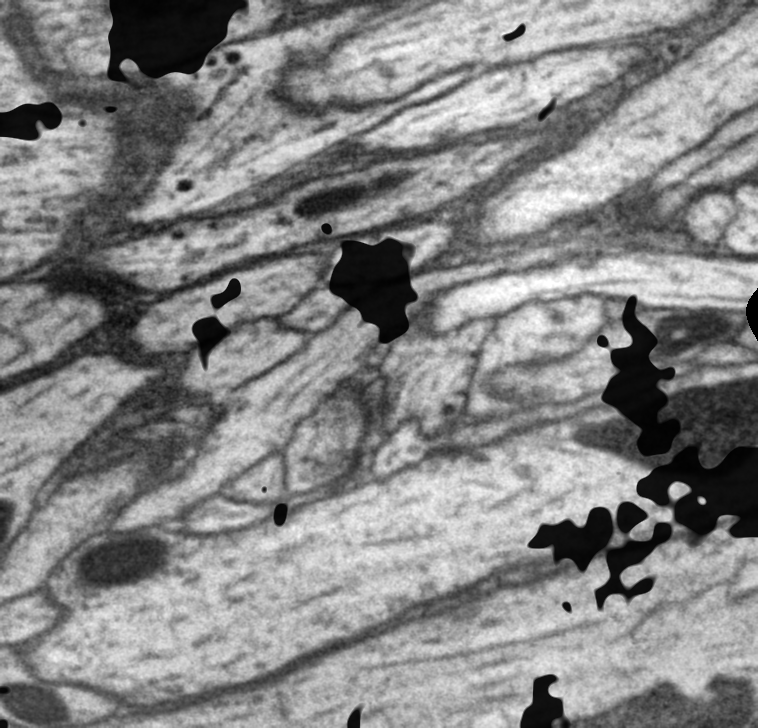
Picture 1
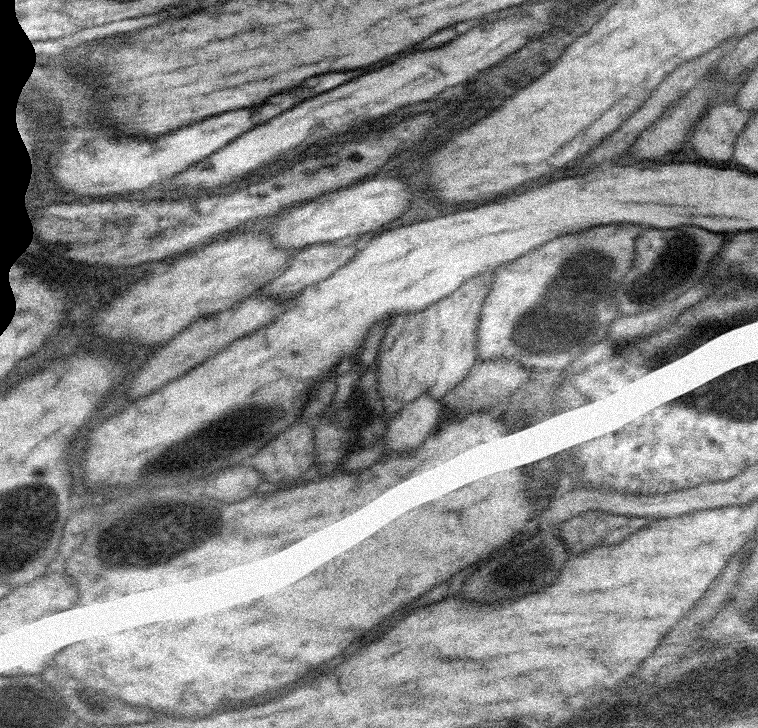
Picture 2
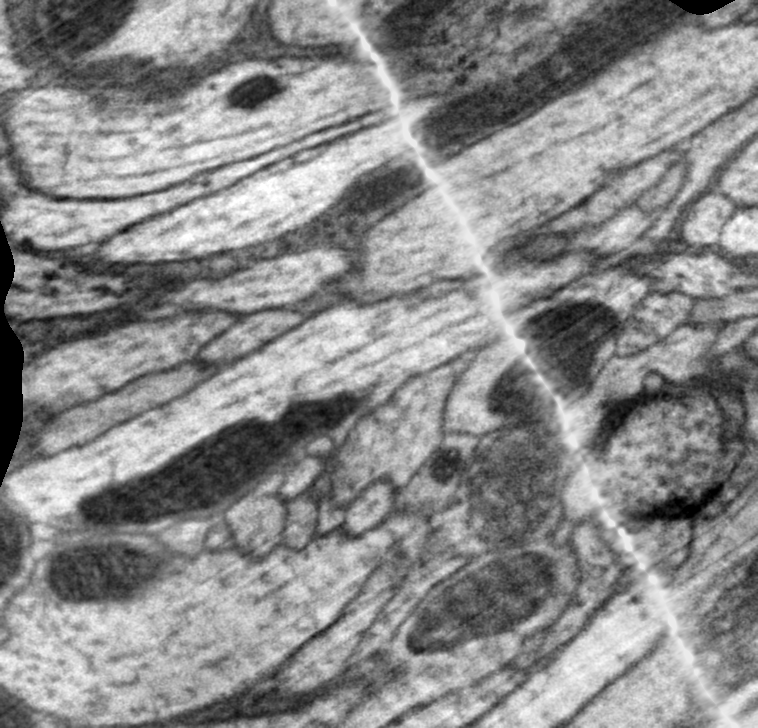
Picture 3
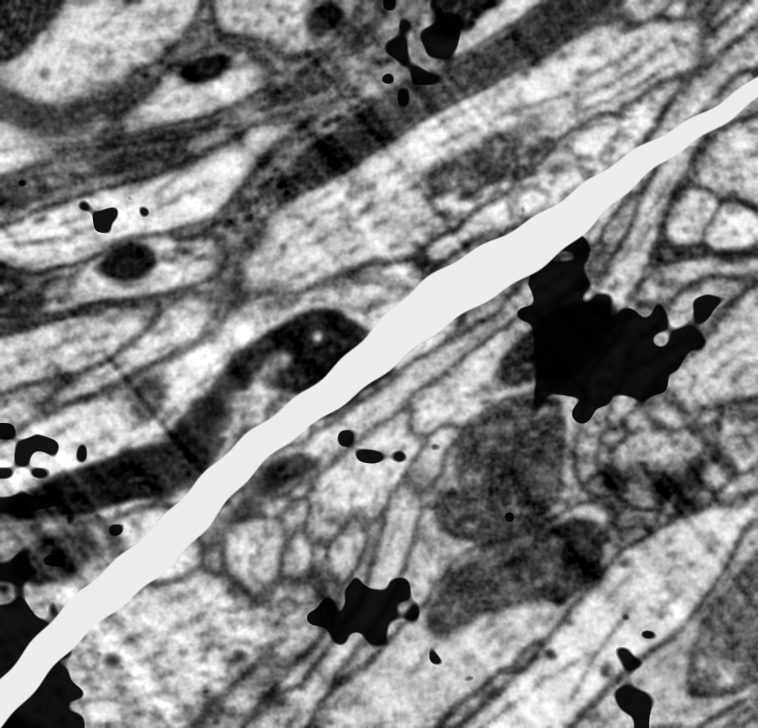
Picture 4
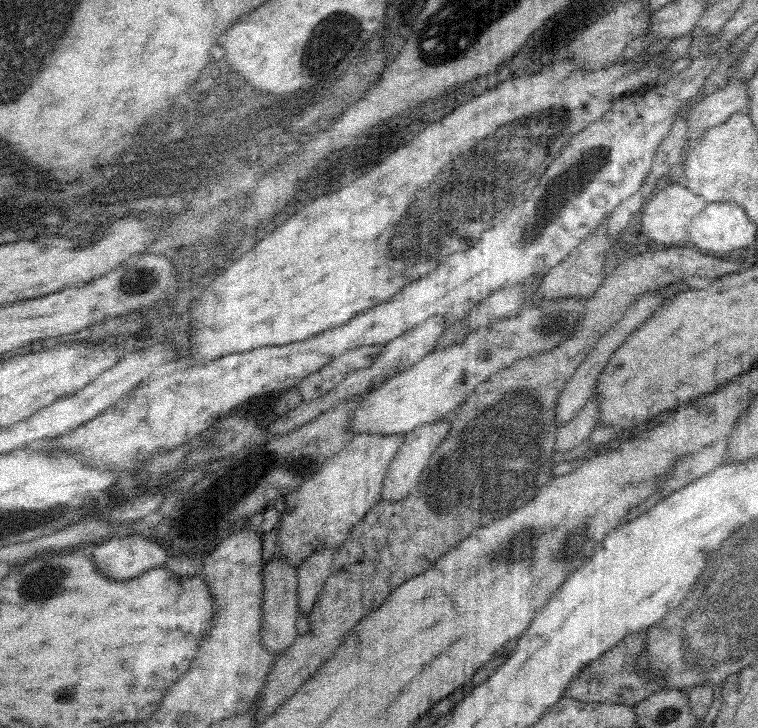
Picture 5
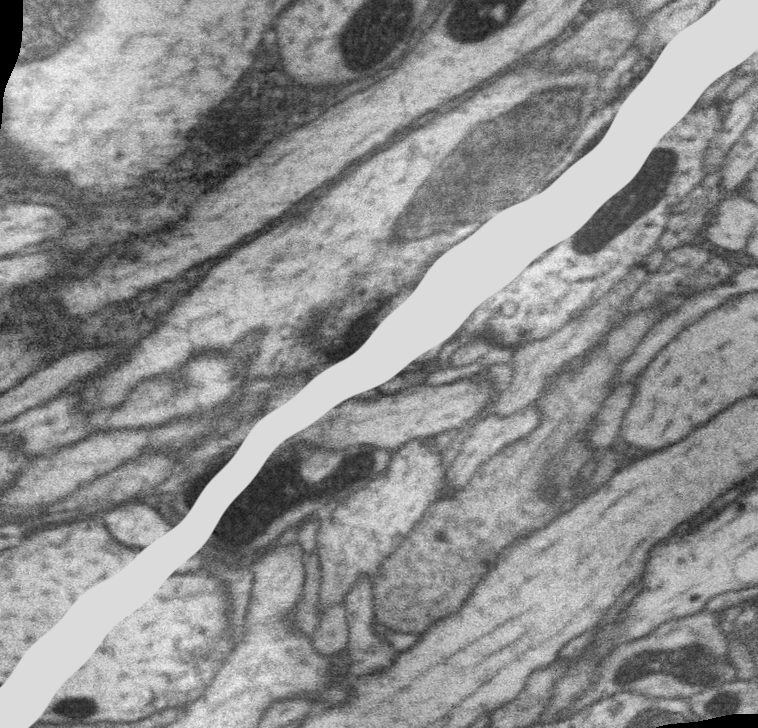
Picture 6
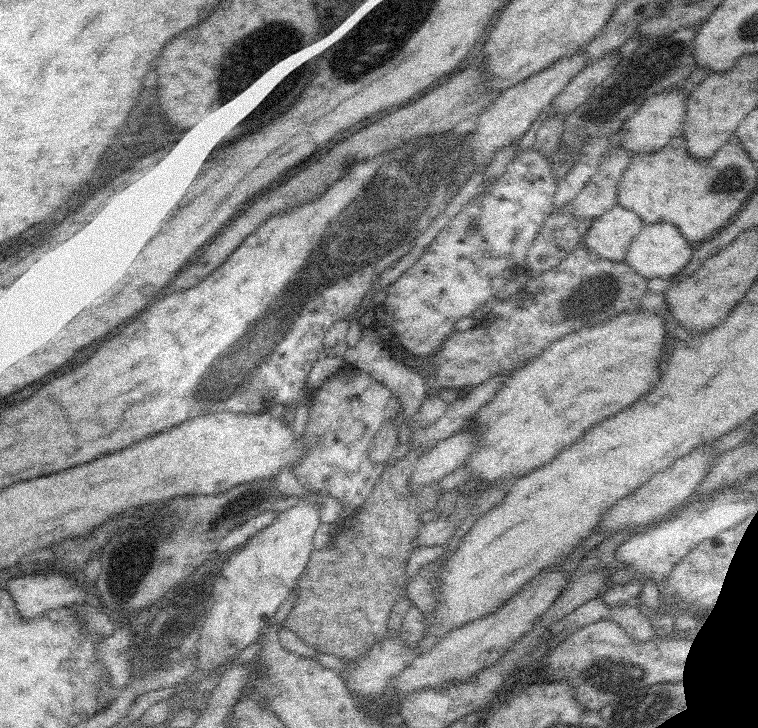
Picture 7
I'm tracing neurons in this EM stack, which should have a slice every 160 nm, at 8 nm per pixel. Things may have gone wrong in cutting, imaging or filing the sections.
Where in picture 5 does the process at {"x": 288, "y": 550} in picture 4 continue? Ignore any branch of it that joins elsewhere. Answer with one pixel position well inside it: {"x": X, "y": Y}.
{"x": 280, "y": 610}

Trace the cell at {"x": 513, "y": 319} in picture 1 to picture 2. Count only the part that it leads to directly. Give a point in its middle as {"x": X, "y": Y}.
{"x": 544, "y": 308}

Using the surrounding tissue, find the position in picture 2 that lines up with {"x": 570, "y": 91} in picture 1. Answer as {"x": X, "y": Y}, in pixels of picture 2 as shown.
{"x": 574, "y": 16}

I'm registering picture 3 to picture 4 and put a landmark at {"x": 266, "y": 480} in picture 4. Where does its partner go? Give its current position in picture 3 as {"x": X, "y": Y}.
{"x": 270, "y": 483}

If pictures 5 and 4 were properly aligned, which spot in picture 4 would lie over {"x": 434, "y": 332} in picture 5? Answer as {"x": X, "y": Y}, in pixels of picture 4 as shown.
{"x": 447, "y": 348}

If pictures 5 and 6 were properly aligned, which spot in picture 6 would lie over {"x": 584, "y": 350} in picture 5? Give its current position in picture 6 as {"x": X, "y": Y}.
{"x": 646, "y": 349}

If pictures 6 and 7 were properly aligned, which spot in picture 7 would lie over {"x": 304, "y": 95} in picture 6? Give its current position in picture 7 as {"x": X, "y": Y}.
{"x": 189, "y": 113}

